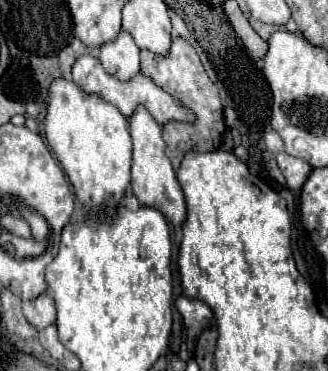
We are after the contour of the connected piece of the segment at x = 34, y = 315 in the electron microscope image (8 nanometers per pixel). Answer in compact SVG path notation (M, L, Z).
M42 293L42 295L38 295L32 301L24 301L22 303L22 311L24 311L24 317L28 319L28 323L34 325L38 331L56 321L54 299L48 293Z

